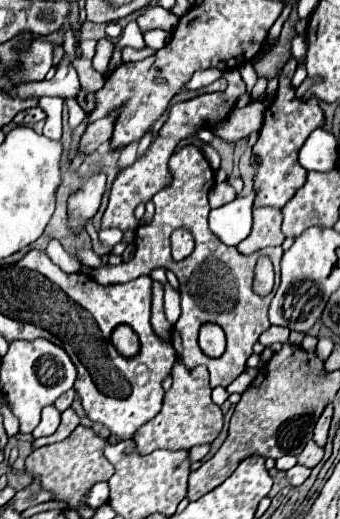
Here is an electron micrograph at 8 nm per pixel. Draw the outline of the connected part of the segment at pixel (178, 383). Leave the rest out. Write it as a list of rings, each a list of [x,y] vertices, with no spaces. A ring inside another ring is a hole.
[[[176,362],[172,368],[172,388],[164,396],[162,412],[140,428],[134,436],[138,452],[154,452],[158,448],[166,450],[190,450],[192,446],[212,444],[220,434],[224,424],[224,414],[218,404],[212,402],[212,388],[208,380],[208,370],[204,366],[188,370],[182,362]]]

